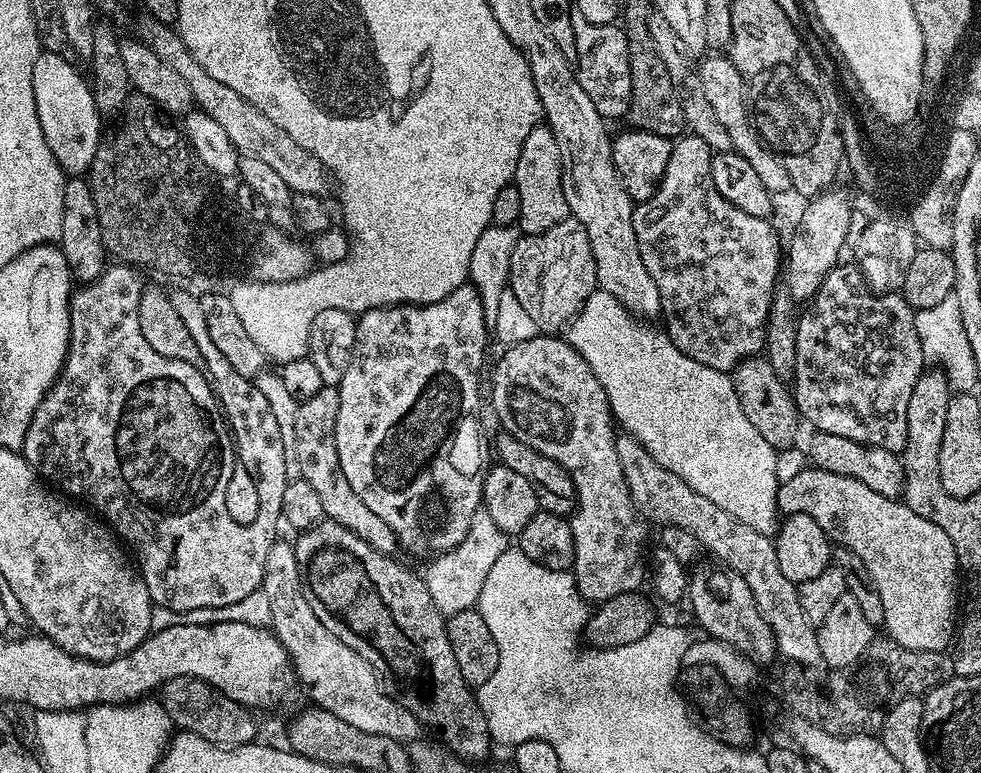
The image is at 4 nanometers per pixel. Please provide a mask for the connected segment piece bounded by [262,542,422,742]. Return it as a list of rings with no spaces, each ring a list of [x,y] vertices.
[[[291,543],[273,544],[266,557],[262,590],[266,594],[266,602],[270,602],[270,631],[288,651],[288,659],[299,681],[303,685],[308,684],[311,703],[315,707],[338,714],[342,722],[350,722],[350,726],[366,730],[366,734],[378,734],[382,738],[394,738],[401,742],[421,739],[420,720],[392,699],[366,658],[362,658],[362,654],[354,654],[350,646],[338,642],[338,638],[334,638],[334,634],[318,622],[314,610],[310,610],[308,593],[304,591],[304,576],[300,563],[296,561],[296,549]]]

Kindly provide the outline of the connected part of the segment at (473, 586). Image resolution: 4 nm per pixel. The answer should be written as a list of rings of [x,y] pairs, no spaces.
[[[483,508],[477,510],[471,516],[470,528],[458,547],[433,559],[428,570],[424,572],[427,590],[440,612],[449,616],[475,607],[479,603],[482,585],[486,582],[491,567],[509,546],[509,537],[490,519],[490,514]]]

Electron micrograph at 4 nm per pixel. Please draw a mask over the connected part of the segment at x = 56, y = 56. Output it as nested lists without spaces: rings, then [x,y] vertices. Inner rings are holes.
[[[41,51],[34,62],[31,82],[34,84],[35,108],[46,137],[46,144],[63,171],[70,176],[87,173],[102,143],[100,113],[93,100],[91,85],[57,52]]]

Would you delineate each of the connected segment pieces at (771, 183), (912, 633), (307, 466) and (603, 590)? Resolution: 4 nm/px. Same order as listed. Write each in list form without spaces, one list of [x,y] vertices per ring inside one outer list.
[[[724,54],[705,55],[699,61],[698,71],[702,78],[702,91],[706,93],[706,99],[709,100],[718,122],[722,122],[726,134],[730,134],[730,142],[736,153],[742,158],[746,158],[746,162],[750,162],[750,166],[754,166],[758,178],[762,178],[762,186],[766,186],[768,192],[773,194],[791,193],[792,183],[790,174],[786,174],[786,166],[780,161],[779,156],[760,139],[760,134],[750,119],[750,101],[748,90],[744,87],[742,74],[738,74],[736,67]]]
[[[815,466],[807,467],[777,485],[774,492],[775,509],[784,516],[810,514],[833,543],[858,555],[878,590],[879,598],[882,599],[883,625],[889,632],[889,639],[906,649],[923,652],[945,651],[956,634],[956,622],[953,620],[955,614],[956,617],[958,614],[956,598],[958,582],[960,583],[957,552],[946,532],[924,515],[910,510],[903,501],[882,495],[856,478],[834,474],[833,471],[824,471]]]
[[[326,386],[318,390],[318,394],[297,403],[294,418],[294,438],[296,439],[294,464],[295,467],[296,464],[300,467],[299,479],[308,482],[311,489],[318,494],[327,519],[346,526],[346,530],[358,534],[358,538],[374,546],[374,550],[395,553],[398,548],[396,533],[390,526],[386,526],[386,522],[382,522],[382,518],[378,518],[378,514],[374,514],[374,510],[366,506],[366,502],[362,502],[362,498],[358,498],[358,494],[354,494],[354,490],[350,490],[350,482],[346,482],[346,474],[342,474],[340,469],[334,438],[339,405],[340,390],[336,386]]]
[[[538,334],[526,342],[509,344],[503,351],[490,375],[493,384],[490,408],[496,411],[501,424],[499,427],[503,431],[521,439],[526,446],[546,458],[553,459],[573,480],[578,497],[580,528],[578,524],[578,534],[574,538],[574,562],[570,571],[576,577],[577,590],[589,602],[603,602],[618,594],[637,591],[644,580],[644,543],[648,540],[649,525],[638,518],[636,503],[632,501],[622,474],[622,462],[618,462],[618,432],[614,427],[606,390],[602,390],[602,382],[594,378],[594,370],[590,370],[586,358],[582,358],[582,354],[578,354],[567,339],[556,334]]]

